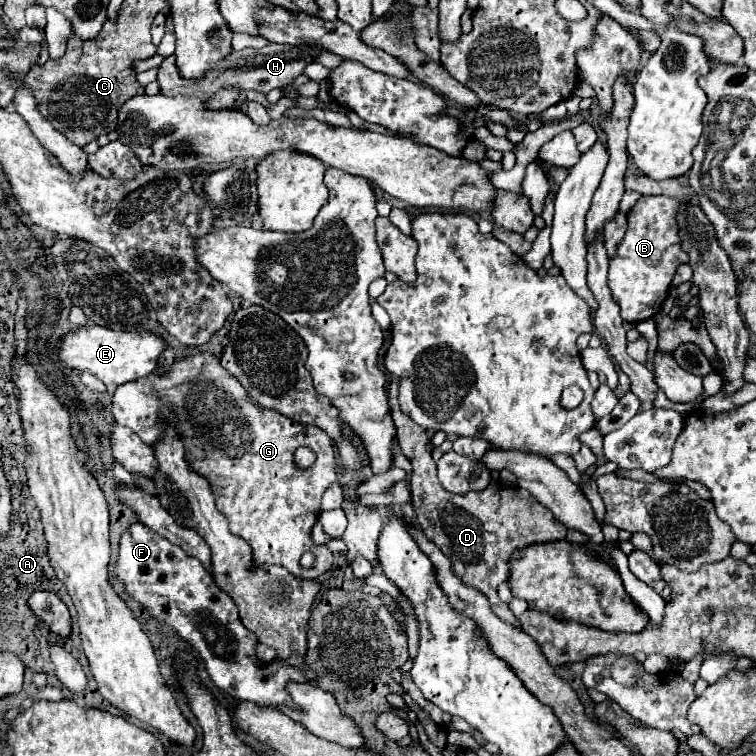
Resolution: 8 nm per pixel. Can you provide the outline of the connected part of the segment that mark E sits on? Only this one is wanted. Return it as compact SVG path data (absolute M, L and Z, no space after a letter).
M86 326L62 338L58 356L70 368L78 372L88 370L98 376L108 390L114 390L120 384L152 374L158 368L158 358L164 348L164 340L154 332L116 332L104 326Z

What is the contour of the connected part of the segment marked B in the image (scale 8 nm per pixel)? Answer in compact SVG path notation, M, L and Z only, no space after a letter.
M642 196L628 212L628 230L616 254L610 258L608 288L614 302L620 306L622 320L630 324L654 318L660 312L676 268L688 262L688 254L682 250L682 240L678 236L678 206L674 198Z

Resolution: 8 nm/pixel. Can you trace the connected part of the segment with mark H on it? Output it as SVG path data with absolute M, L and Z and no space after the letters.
M270 42L268 46L256 50L256 48L244 48L240 52L228 54L220 64L212 66L206 70L206 74L200 80L188 80L184 78L178 68L174 56L168 56L160 66L158 66L158 84L162 88L162 94L166 96L178 96L178 94L214 94L220 88L238 88L242 92L256 90L262 94L268 94L274 88L286 88L292 84L300 74L304 74L304 68L312 64L324 50L318 48L318 44L310 46L286 46L286 44L276 44Z

